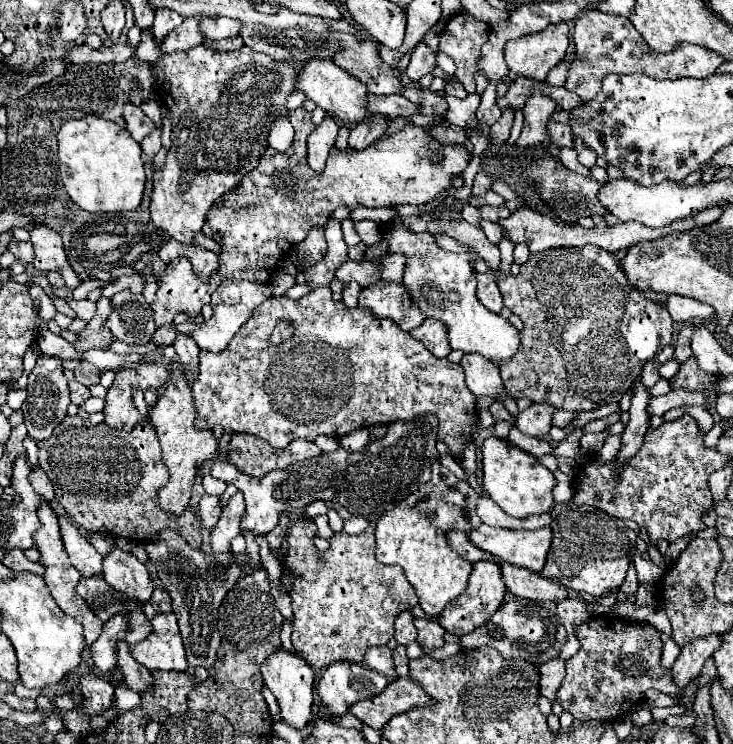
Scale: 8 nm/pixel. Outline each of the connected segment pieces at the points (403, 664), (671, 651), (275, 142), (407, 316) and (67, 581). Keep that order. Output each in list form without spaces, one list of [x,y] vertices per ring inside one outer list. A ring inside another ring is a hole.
[[[399,644],[399,646],[393,650],[393,660],[395,660],[397,676],[409,676],[409,658],[407,658],[405,646]]]
[[[659,631],[661,642],[663,642],[663,654],[661,654],[661,666],[665,668],[671,668],[673,666],[673,662],[679,658],[679,654],[681,654],[681,648],[669,638],[666,634]]]
[[[279,116],[271,128],[269,146],[281,152],[281,150],[287,150],[291,146],[291,142],[293,142],[293,126],[287,120],[287,116]]]
[[[377,282],[369,288],[363,288],[359,296],[359,306],[369,310],[377,318],[391,318],[405,332],[419,328],[425,320],[419,308],[415,308],[415,304],[411,302],[405,286],[401,284]]]
[[[41,504],[41,508],[37,510],[37,516],[41,520],[41,528],[37,530],[37,536],[35,536],[35,548],[41,552],[41,564],[45,566],[45,582],[47,582],[47,588],[51,592],[51,596],[55,598],[57,606],[67,614],[67,616],[73,616],[81,626],[83,626],[83,636],[85,636],[85,642],[87,644],[93,644],[103,628],[103,622],[89,610],[89,606],[85,604],[85,600],[75,592],[75,586],[77,582],[81,580],[81,574],[77,572],[77,568],[73,568],[69,564],[69,558],[67,558],[67,552],[63,548],[63,542],[61,542],[61,534],[59,534],[59,522],[57,522],[57,514],[51,512],[51,506],[49,504]]]

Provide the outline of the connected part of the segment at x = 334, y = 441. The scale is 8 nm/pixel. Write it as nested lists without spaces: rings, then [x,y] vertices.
[[[319,435],[314,443],[324,452],[331,453],[339,448],[339,439],[335,437]]]

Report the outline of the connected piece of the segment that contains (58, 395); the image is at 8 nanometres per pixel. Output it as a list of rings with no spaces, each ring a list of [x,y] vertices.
[[[41,354],[37,358],[35,368],[29,372],[29,384],[27,384],[27,400],[23,402],[21,410],[25,416],[25,426],[29,430],[29,436],[33,436],[37,442],[47,440],[53,432],[53,428],[65,418],[67,406],[69,406],[69,386],[67,378],[63,376],[63,366],[61,358],[55,356],[45,356]]]

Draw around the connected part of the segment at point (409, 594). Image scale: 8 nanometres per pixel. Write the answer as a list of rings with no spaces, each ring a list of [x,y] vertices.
[[[297,518],[291,522],[287,532],[287,556],[285,568],[293,574],[291,582],[291,608],[293,608],[293,634],[291,642],[295,650],[305,658],[305,662],[313,670],[327,668],[333,662],[347,660],[347,662],[363,662],[365,652],[371,646],[385,646],[393,638],[393,622],[399,612],[411,610],[419,604],[413,586],[407,582],[405,574],[397,566],[383,566],[375,558],[375,536],[373,528],[369,526],[361,534],[333,534],[329,538],[329,550],[317,550],[315,546],[317,526],[311,518]]]

